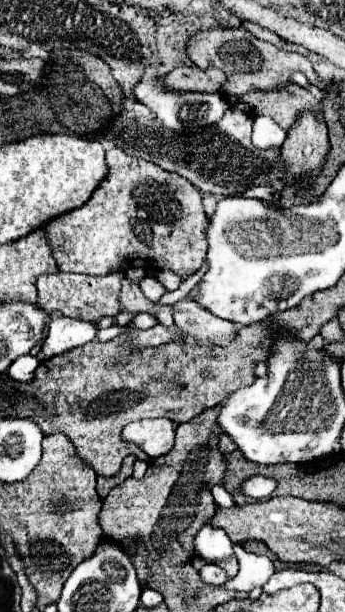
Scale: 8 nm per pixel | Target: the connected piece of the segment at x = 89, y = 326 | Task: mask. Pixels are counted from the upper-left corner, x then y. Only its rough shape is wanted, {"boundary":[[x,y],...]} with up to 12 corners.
{"boundary":[[51,314],[43,362],[91,342],[93,322]]}

